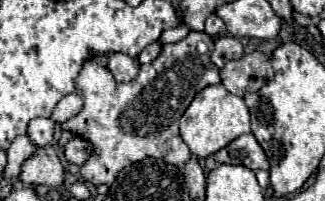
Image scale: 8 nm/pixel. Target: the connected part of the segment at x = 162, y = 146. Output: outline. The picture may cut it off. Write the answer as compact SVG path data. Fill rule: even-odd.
M191 31L183 41L163 45L161 55L153 63L141 65L139 75L129 83L115 81L111 71L95 59L83 63L75 79L75 89L85 105L79 115L61 123L61 129L93 145L93 153L81 165L81 177L85 181L93 185L111 185L123 167L147 157L184 168L191 151L179 135L179 119L201 89L221 83L219 69L211 63L209 55L197 53L199 41L211 41L211 37Z

